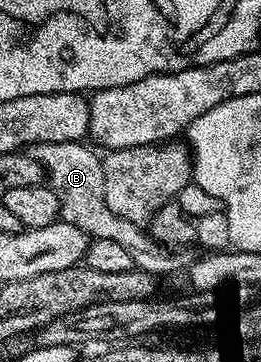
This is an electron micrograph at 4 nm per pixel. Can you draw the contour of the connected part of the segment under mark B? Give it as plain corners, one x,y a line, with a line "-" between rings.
77,140
36,144
30,149
29,155
42,166
46,183
53,190
53,194
57,194
59,220
69,226
77,226
77,230
81,230
91,240
109,238
113,242
118,242
127,251
129,258
133,258
138,271
166,278
170,272
182,273
190,268
197,259
196,253
187,252
191,250
171,252
175,250
149,234
146,227
129,222
113,214
113,210
109,210
109,202
105,202
103,189
103,162
100,153
97,154
94,150
96,151
90,143

